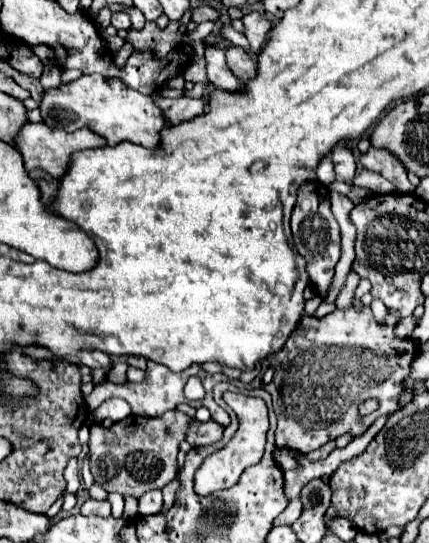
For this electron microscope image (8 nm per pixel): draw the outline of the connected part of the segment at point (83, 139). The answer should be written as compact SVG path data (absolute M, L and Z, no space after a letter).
M26 123L20 131L20 135L16 137L16 143L18 143L16 149L20 149L20 153L24 155L24 165L28 171L40 167L46 173L50 173L52 177L60 179L66 175L66 171L70 167L70 157L74 151L82 151L88 147L104 147L106 139L88 129L78 129L76 133L68 133L68 131L52 129L46 123Z

